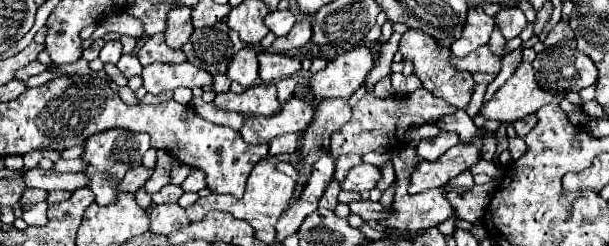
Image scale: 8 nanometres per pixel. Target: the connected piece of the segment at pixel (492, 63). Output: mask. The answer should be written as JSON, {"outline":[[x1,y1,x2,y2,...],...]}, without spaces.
{"outline":[[489,47,487,51,473,51,469,53,469,57,449,57,449,63,455,65,455,69,459,71,469,71,471,75,473,73,493,73,497,75,499,69,501,69,501,59,495,57]]}

